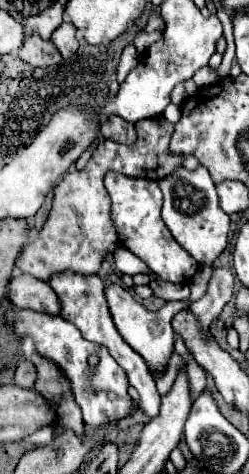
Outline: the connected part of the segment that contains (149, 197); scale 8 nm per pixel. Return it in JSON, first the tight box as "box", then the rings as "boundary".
{"box":[105,170,199,284],"boundary":[[[109,170],[105,174],[105,188],[111,196],[111,220],[117,228],[119,244],[129,252],[133,252],[137,258],[141,258],[149,266],[149,270],[161,280],[175,284],[189,284],[199,268],[199,262],[195,262],[191,254],[187,254],[187,250],[183,250],[183,246],[179,246],[175,238],[171,238],[167,226],[163,226],[161,218],[163,198],[157,182],[147,178],[143,180],[131,178]]]}

